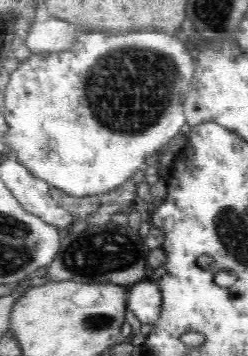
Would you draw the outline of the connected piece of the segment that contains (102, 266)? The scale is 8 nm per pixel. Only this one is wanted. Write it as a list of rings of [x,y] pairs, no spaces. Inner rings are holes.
[[[113,221],[106,222],[101,228],[87,228],[79,234],[70,234],[62,239],[58,254],[55,255],[53,262],[48,266],[45,275],[49,280],[73,280],[81,284],[88,282],[89,284],[119,284],[130,286],[138,281],[148,278],[148,266],[146,261],[147,248],[129,226],[117,226]]]

